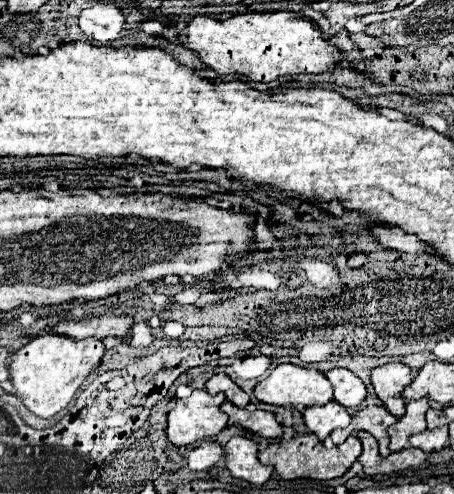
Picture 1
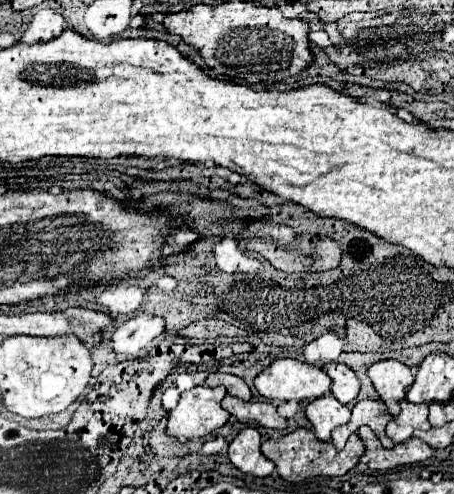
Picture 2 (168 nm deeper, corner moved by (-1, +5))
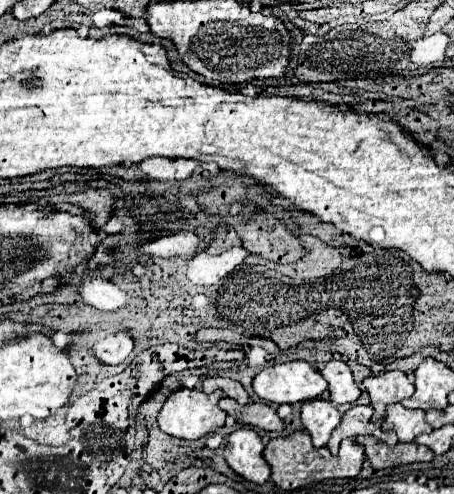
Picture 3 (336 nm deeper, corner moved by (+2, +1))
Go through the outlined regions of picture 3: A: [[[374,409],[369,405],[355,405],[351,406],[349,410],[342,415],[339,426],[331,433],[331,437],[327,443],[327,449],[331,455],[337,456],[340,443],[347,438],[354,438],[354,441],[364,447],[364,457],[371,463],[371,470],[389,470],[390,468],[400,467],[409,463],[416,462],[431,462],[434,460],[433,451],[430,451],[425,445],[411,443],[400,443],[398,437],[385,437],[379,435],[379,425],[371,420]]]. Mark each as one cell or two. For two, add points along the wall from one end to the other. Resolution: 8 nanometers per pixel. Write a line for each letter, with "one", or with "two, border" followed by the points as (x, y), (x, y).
A: two, border (354, 438), (357, 435), (367, 434), (388, 445), (397, 443)

